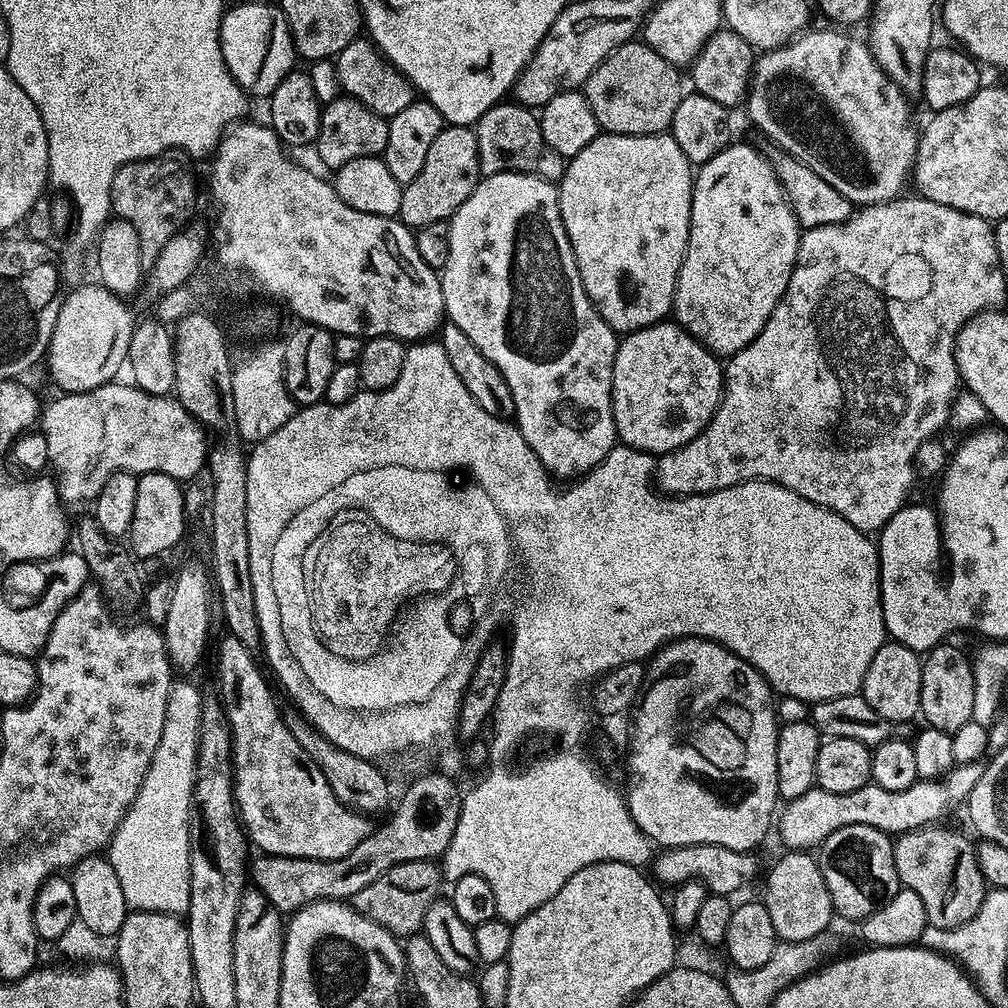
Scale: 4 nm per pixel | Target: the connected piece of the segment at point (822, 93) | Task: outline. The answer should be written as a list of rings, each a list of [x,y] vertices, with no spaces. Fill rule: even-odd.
[[[816,28],[813,32],[808,31],[801,31],[775,50],[765,51],[761,55],[764,57],[752,64],[750,83],[746,88],[749,118],[776,143],[779,151],[811,166],[818,178],[826,178],[826,182],[830,182],[830,186],[851,200],[853,205],[895,201],[901,195],[899,192],[903,190],[908,175],[911,172],[913,175],[917,167],[922,141],[921,133],[916,133],[916,124],[912,121],[912,108],[908,105],[905,89],[886,74],[863,39],[855,40],[844,30],[823,32]],[[822,112],[828,112],[832,124],[848,124],[848,128],[832,128],[832,132],[824,132],[817,127],[812,132],[800,132],[800,124],[807,120],[820,121]],[[844,144],[848,144],[848,152],[844,152],[844,164],[840,164],[840,160],[832,160],[832,156],[840,156]]]

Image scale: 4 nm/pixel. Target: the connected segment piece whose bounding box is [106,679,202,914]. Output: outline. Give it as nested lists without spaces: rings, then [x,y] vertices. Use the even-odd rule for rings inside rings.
[[[177,679],[168,695],[166,718],[162,726],[162,738],[158,750],[148,767],[146,778],[124,815],[120,828],[112,835],[112,842],[106,852],[106,859],[122,884],[127,907],[142,912],[187,913],[190,906],[191,856],[194,849],[188,823],[192,816],[188,811],[194,808],[194,793],[198,781],[197,756],[200,750],[202,699],[200,692],[188,680]]]

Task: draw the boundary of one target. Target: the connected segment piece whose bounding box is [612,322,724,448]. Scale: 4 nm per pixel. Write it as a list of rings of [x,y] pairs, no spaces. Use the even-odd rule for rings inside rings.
[[[675,322],[651,324],[637,332],[627,333],[617,343],[612,371],[612,413],[616,423],[616,435],[621,445],[634,448],[634,392],[640,392],[640,388],[656,388],[656,384],[660,386],[660,382],[674,382],[674,388],[676,384],[698,384],[702,390],[706,390],[706,404],[710,398],[710,408],[717,408],[724,390],[724,368],[715,352],[704,347]]]

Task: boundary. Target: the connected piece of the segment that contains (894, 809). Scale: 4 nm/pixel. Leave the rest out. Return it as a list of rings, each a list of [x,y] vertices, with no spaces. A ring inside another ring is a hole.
[[[971,760],[968,764],[956,764],[949,767],[939,778],[919,778],[904,790],[886,790],[874,783],[866,783],[853,792],[828,792],[825,788],[813,786],[802,798],[794,798],[783,805],[778,816],[780,836],[792,850],[812,850],[824,843],[831,832],[842,826],[874,826],[889,834],[901,834],[915,829],[935,825],[943,816],[948,816],[956,807],[967,805],[968,797],[975,788],[981,787],[984,780],[985,765],[980,760]]]

